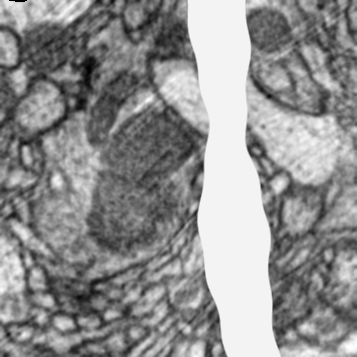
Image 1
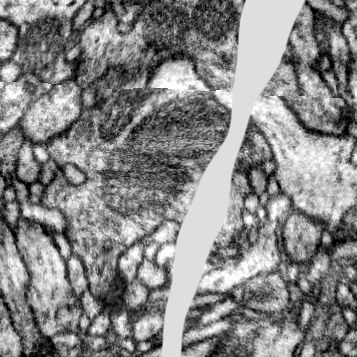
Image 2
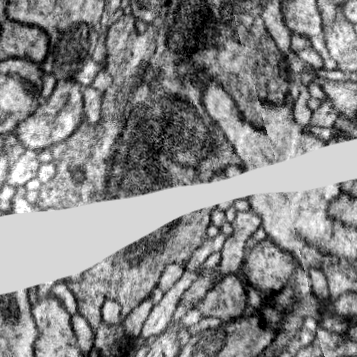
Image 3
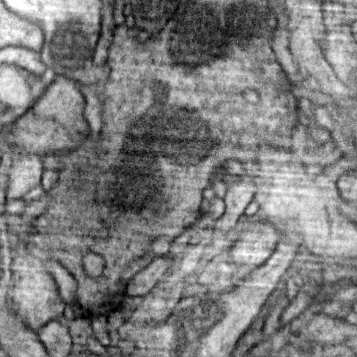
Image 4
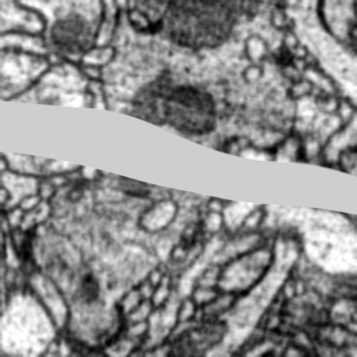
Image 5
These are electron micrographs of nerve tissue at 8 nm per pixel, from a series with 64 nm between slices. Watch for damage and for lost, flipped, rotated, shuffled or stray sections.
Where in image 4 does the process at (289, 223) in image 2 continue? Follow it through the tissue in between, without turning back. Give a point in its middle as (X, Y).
(250, 251)

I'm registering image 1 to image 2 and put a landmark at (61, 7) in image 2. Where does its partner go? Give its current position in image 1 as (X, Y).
(62, 17)

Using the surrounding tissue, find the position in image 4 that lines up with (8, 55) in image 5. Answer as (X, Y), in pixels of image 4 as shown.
(6, 71)

